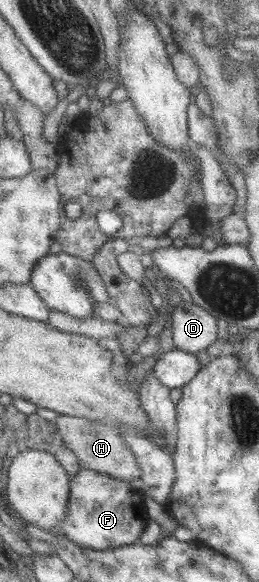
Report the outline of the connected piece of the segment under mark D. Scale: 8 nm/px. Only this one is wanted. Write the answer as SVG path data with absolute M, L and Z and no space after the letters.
M182 302L172 313L174 347L188 353L200 353L218 339L217 316L196 302Z

